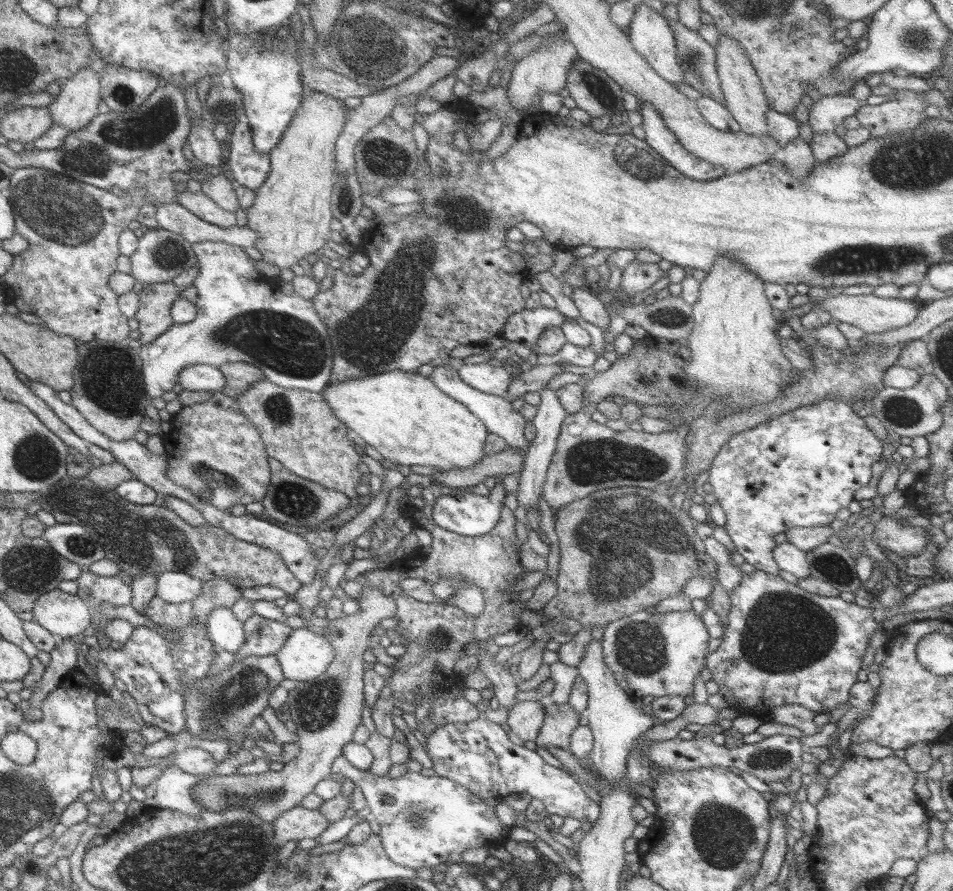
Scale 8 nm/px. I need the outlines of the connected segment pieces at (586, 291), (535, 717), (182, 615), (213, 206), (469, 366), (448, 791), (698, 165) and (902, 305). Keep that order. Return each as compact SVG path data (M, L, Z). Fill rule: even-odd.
M589 286L573 288L572 300L579 310L579 316L586 322L600 326L603 331L608 329L612 315L608 314L605 304L590 291Z
M534 700L518 702L508 712L507 725L509 732L522 740L534 741L543 726L545 708Z
M154 596L150 601L144 616L160 627L168 630L184 629L195 620L193 612L193 602L182 602L180 604L170 604Z
M187 188L177 194L177 203L187 208L200 220L220 228L230 228L236 225L237 219L234 213L220 208L209 196L202 191L193 193Z
M466 360L465 364L457 370L457 374L472 388L501 397L506 394L513 379L504 368L494 368L484 360Z
M342 754L332 763L333 777L343 778L347 776L360 788L361 796L366 800L370 809L370 818L380 824L380 837L383 852L388 859L400 866L418 870L418 868L430 868L432 870L443 869L451 862L450 854L461 854L476 848L496 848L503 850L509 838L510 828L504 825L496 816L495 801L486 802L482 797L471 793L465 786L456 784L453 780L436 775L422 775L408 771L398 778L390 778L386 775L377 776L370 770L358 770L354 768Z
M639 103L642 113L642 128L646 134L644 142L660 154L661 159L666 160L670 167L682 176L692 180L712 180L724 175L724 168L712 166L696 156L692 156L684 146L676 140L676 136L666 128L662 116L652 104Z
M840 293L839 295L822 299L818 303L813 303L814 307L812 309L822 307L831 314L832 322L837 318L841 322L847 322L852 324L852 326L856 326L856 328L860 328L866 334L880 334L893 328L912 324L912 321L919 315L919 309L921 308L921 303L917 301L881 298L876 297L872 293L868 295L845 295Z

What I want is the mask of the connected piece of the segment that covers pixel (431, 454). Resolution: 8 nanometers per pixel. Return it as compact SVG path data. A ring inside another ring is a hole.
M386 372L370 377L329 383L321 392L332 412L341 420L357 440L377 450L386 460L402 466L434 466L438 470L470 468L487 455L484 451L487 426L457 400L442 392L430 378L418 373Z

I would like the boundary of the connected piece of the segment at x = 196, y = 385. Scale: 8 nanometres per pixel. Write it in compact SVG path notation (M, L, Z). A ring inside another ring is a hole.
M194 364L194 366L184 368L178 374L177 383L184 390L191 390L192 392L210 391L214 393L220 391L226 381L219 368L204 364Z

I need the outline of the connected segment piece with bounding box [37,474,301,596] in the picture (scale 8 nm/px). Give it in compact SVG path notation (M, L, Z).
M67 474L60 482L41 493L37 502L44 510L55 516L57 523L78 524L87 528L105 550L105 558L116 562L120 572L126 572L132 579L142 575L158 577L166 572L182 572L203 583L219 577L230 582L240 591L255 586L273 586L284 591L288 596L295 595L301 588L300 582L292 576L285 562L275 552L240 540L228 531L208 523L202 526L188 524L166 506L157 506L154 503L149 505L131 503L124 500L115 489L104 490L94 486L87 477L71 477Z

